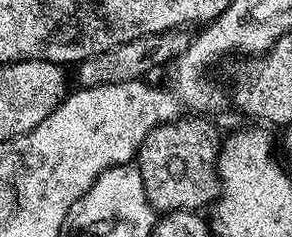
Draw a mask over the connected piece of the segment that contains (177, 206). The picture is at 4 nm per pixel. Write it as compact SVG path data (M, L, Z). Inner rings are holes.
M183 115L176 121L167 121L158 125L144 139L138 149L136 164L144 179L144 191L148 195L148 203L159 214L165 215L172 211L205 210L211 203L218 200L220 182L218 180L218 152L222 149L223 134L218 134L216 126L202 115Z

